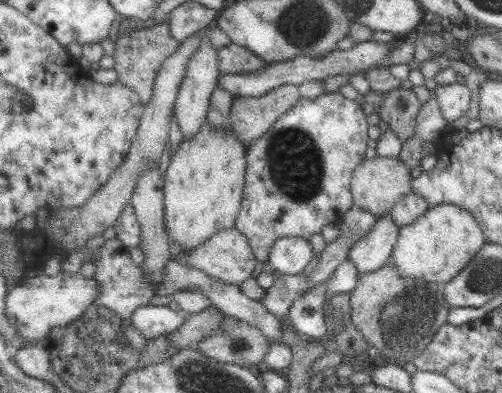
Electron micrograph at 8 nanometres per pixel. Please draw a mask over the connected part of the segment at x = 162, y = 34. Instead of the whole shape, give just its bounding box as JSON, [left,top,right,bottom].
[113,23,180,105]

